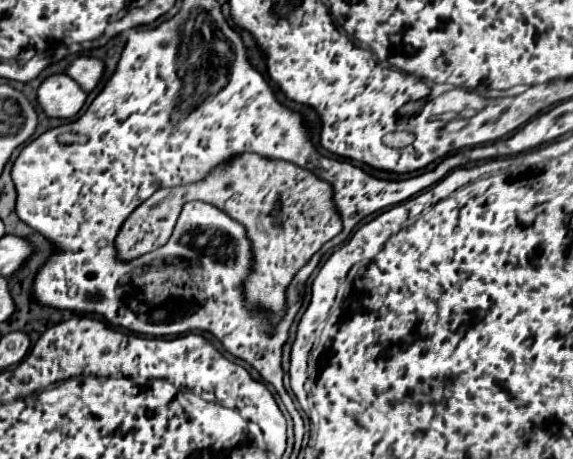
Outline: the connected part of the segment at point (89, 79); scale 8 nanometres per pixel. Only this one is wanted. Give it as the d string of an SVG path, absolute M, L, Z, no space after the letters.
M80 56L80 58L76 58L76 60L68 66L66 74L68 74L70 78L74 78L74 80L80 84L82 90L92 92L92 90L98 86L98 82L102 80L102 76L104 76L104 62L98 60L98 58Z

